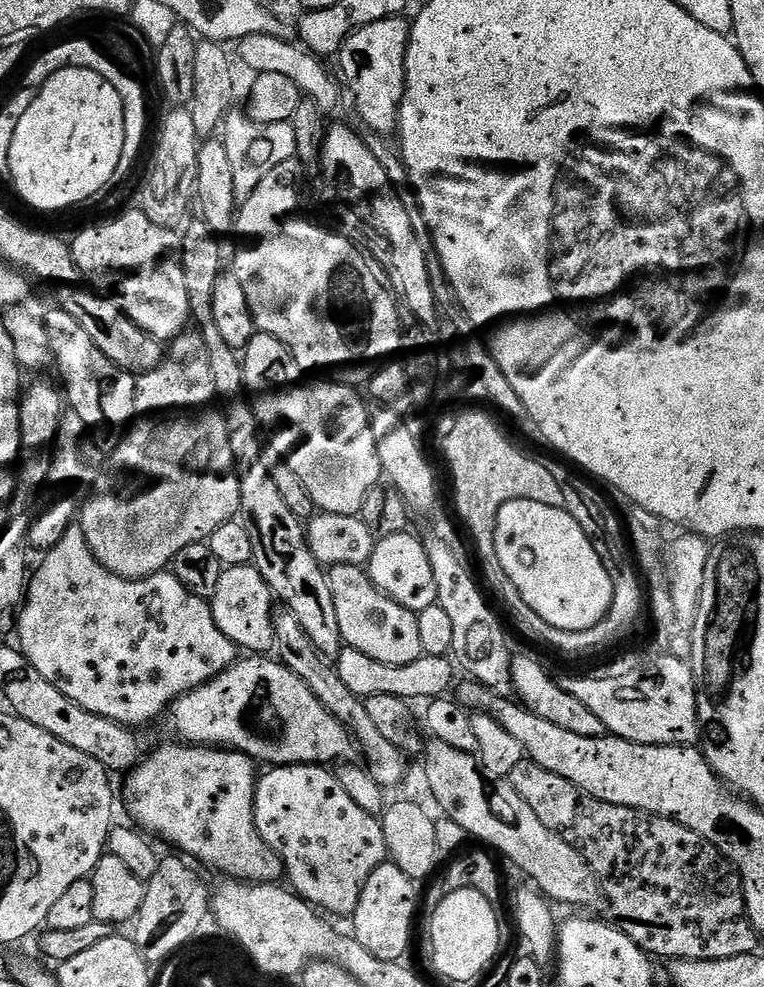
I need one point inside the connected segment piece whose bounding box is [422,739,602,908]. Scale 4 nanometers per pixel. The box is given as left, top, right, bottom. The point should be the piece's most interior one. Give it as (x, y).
(487, 807)

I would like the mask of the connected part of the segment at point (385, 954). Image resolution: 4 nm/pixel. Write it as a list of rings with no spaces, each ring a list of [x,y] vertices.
[[[391,862],[380,864],[378,870],[374,870],[370,878],[366,878],[366,890],[362,890],[362,898],[358,898],[356,913],[350,917],[350,924],[356,940],[362,942],[362,946],[366,946],[366,950],[370,950],[374,958],[399,961],[405,959],[408,943],[412,940],[412,923],[416,920],[416,908],[418,912],[418,901],[422,896],[421,889],[416,888],[419,888],[417,881],[412,880],[410,874],[402,874],[402,870],[398,870],[398,866]]]

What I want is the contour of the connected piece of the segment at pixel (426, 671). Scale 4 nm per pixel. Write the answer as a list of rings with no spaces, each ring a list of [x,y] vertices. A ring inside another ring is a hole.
[[[345,646],[334,660],[338,678],[342,678],[342,686],[350,690],[350,694],[361,698],[377,696],[378,694],[394,694],[409,702],[427,702],[444,698],[453,691],[457,679],[457,669],[448,656],[426,656],[421,654],[417,660],[406,666],[390,666],[386,662],[378,662],[370,658],[370,654],[362,654],[362,650],[354,650]],[[456,676],[456,677],[455,677]],[[452,679],[453,684],[452,684]]]

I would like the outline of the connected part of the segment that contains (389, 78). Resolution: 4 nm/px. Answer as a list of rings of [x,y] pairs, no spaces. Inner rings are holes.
[[[404,16],[382,18],[382,22],[370,22],[354,30],[340,47],[338,61],[344,75],[343,87],[352,95],[360,120],[372,132],[380,136],[396,132],[396,117],[406,82],[406,54],[410,24]],[[348,87],[348,88],[347,88]]]

